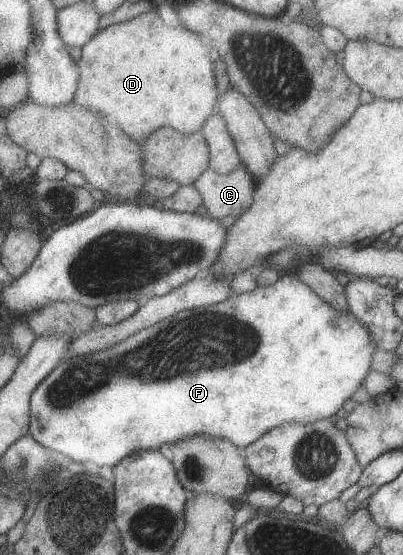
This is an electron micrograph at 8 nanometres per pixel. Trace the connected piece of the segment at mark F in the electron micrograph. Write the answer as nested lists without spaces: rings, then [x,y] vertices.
[[[294,272],[280,274],[272,285],[256,287],[252,291],[234,294],[228,300],[184,310],[175,317],[163,320],[156,326],[147,328],[128,340],[117,344],[110,352],[98,352],[90,356],[68,358],[58,365],[34,392],[31,403],[33,410],[30,434],[50,450],[62,455],[68,461],[93,462],[98,466],[118,466],[120,461],[138,451],[166,449],[172,443],[204,433],[216,438],[232,440],[242,450],[259,439],[268,430],[290,422],[308,422],[330,419],[334,414],[343,414],[344,402],[354,396],[368,372],[372,370],[372,354],[378,350],[369,328],[360,322],[351,311],[339,311],[318,296],[306,283],[303,283]]]

